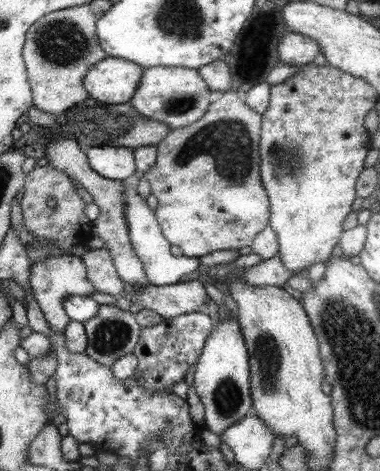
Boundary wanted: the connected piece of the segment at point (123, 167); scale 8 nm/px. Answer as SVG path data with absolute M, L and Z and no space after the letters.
M90 147L86 152L89 166L109 180L132 180L136 171L133 149L127 147Z

